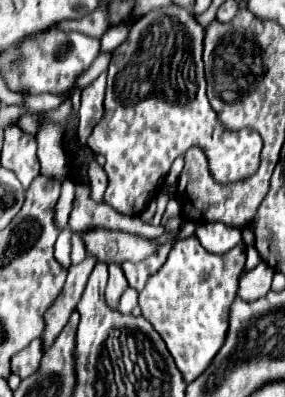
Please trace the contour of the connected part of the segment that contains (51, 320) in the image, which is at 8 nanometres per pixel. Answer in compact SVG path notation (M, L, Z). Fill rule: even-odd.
M89 256L81 264L69 268L69 276L67 276L67 282L65 282L61 294L51 304L51 308L45 312L45 330L41 336L43 350L49 350L49 346L55 342L55 338L61 334L63 326L67 324L71 312L75 310L75 306L83 294L83 288L87 284L87 278L89 278L95 262L97 260L93 256Z

